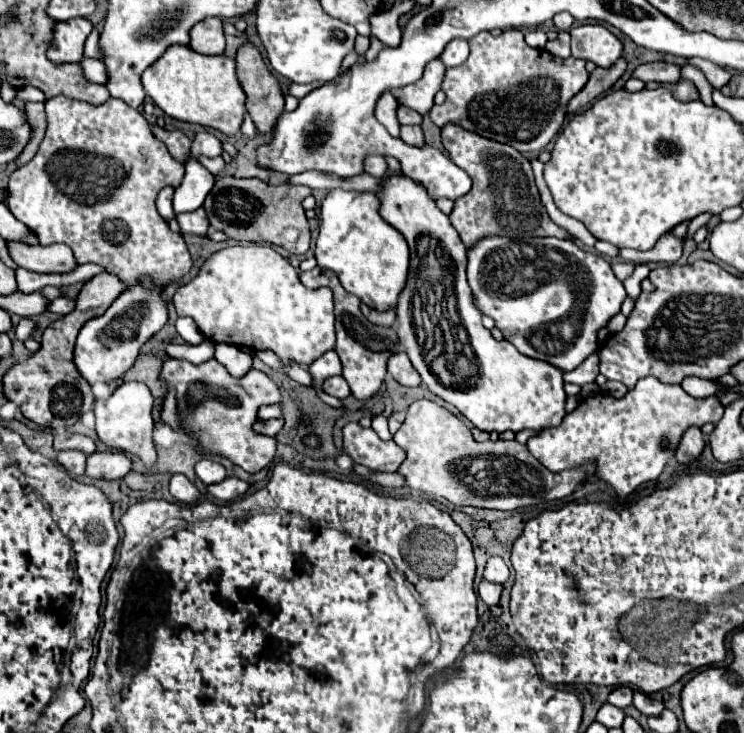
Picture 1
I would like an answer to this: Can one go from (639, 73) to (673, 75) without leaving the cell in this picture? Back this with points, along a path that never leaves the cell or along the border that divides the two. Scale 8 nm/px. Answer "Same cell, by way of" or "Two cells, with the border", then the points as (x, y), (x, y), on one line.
Same cell, by way of (656, 73)

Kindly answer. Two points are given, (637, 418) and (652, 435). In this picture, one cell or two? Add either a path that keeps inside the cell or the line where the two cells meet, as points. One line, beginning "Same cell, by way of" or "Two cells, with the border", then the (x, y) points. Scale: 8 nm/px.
Same cell, by way of (651, 421)

